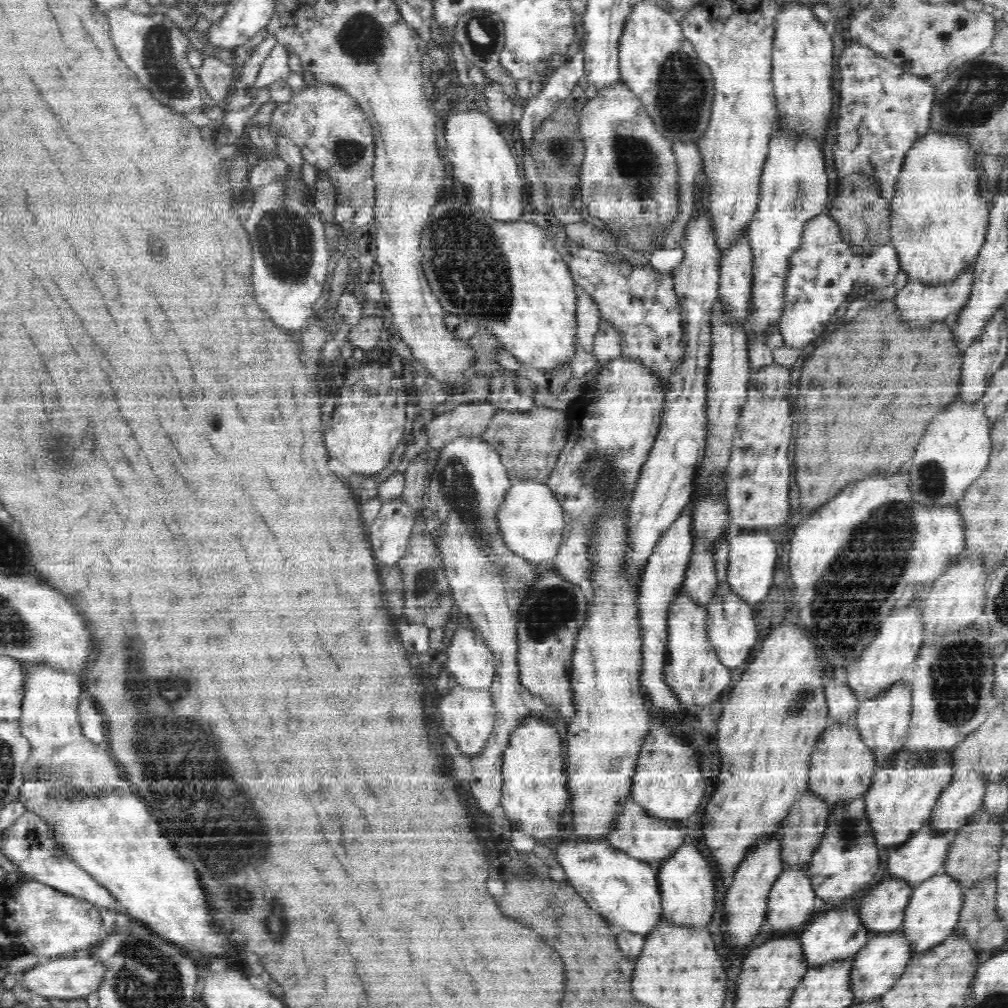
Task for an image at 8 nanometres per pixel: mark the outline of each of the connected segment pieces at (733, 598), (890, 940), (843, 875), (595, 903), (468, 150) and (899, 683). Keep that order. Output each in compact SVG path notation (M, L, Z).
M728 581L716 586L716 592L713 593L711 601L705 607L710 644L714 647L718 660L726 668L740 668L742 664L748 664L753 657L753 646L756 646L758 642L758 632L756 632L758 626L756 626L752 608L757 608L757 606L751 605L738 596Z
M902 926L893 930L886 930L886 932L878 932L869 937L868 942L855 954L854 967L852 967L851 979L854 984L855 1001L866 1001L876 998L882 998L883 994L892 988L892 984L896 982L900 975L906 970L909 960L912 958L914 952L914 944L911 937L903 932Z
M866 795L832 805L824 835L806 865L817 896L832 906L838 906L841 900L870 884L880 866L878 862L883 848L879 842L867 813Z
M568 842L558 850L558 862L562 864L566 876L566 882L588 902L594 911L602 915L618 931L624 930L647 936L664 922L664 902L660 888L659 870L656 863L645 863L632 858L622 851L614 849L608 843L574 843Z
M483 108L450 115L445 124L446 156L452 164L453 176L469 188L469 202L484 216L501 223L515 223L524 215L524 185L518 174L518 162L497 123Z
M903 676L894 680L888 688L882 688L876 696L863 699L857 710L855 724L858 724L859 732L862 732L863 741L875 749L875 755L879 760L884 760L894 749L905 745L909 737L910 714L912 710L912 684L904 680Z

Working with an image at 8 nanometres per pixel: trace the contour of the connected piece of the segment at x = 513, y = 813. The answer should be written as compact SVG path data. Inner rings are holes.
M535 714L528 724L523 724L514 735L503 758L501 800L504 814L512 822L512 828L534 838L538 844L546 844L559 834L560 820L568 806L567 776L562 758L562 740L548 717Z

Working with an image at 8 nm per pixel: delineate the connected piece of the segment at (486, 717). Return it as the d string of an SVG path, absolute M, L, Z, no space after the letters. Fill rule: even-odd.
M454 687L447 690L444 698L440 700L440 712L442 712L442 722L448 734L458 744L459 752L476 758L487 746L488 739L494 732L495 710L492 702L491 691L489 689L465 689Z

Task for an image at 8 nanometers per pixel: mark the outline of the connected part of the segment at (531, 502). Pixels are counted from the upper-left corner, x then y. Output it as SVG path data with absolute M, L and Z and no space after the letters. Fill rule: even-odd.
M515 480L502 506L499 521L504 524L503 532L508 546L514 552L520 552L520 556L536 560L538 564L556 556L566 532L565 510L555 492L547 485L547 481Z

